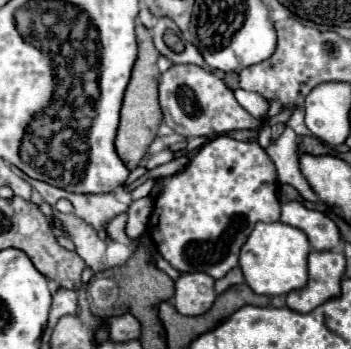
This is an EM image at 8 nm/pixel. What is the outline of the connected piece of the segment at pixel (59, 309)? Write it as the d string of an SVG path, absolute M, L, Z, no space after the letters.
M60 288L60 290L54 294L54 300L52 300L48 330L54 328L54 324L58 322L58 318L62 318L62 316L66 316L66 314L76 314L76 310L78 310L78 304L76 304L76 300L74 300L74 292Z

